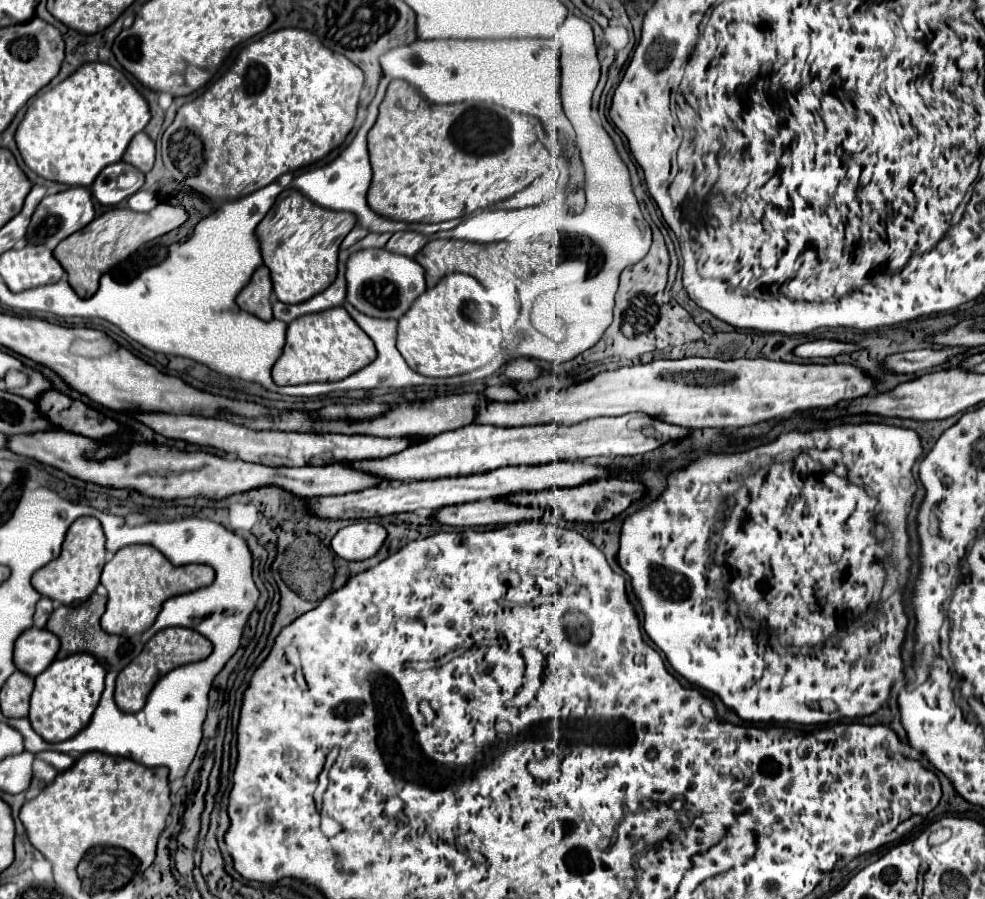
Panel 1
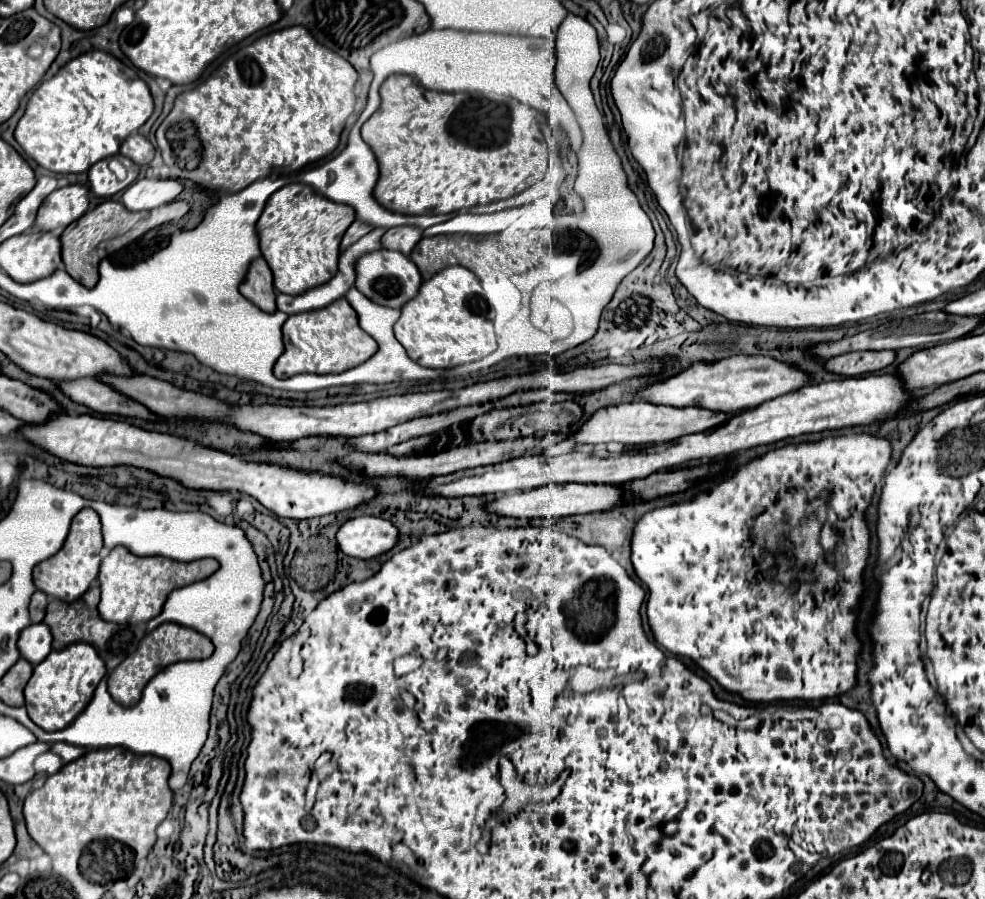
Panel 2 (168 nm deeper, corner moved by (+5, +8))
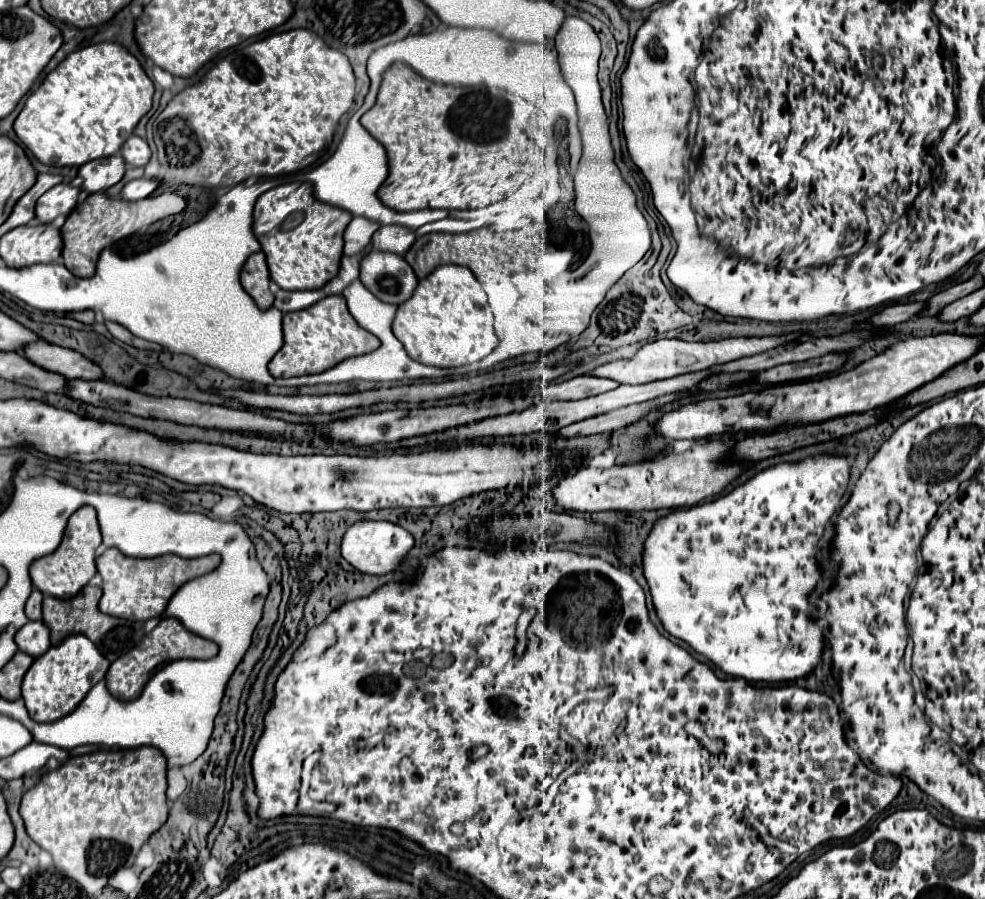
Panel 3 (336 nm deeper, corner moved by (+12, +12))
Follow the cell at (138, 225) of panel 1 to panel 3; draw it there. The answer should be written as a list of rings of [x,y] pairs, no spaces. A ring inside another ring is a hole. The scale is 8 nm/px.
[[[93,193],[83,203],[71,211],[67,217],[61,235],[63,235],[63,265],[77,277],[91,277],[95,273],[95,265],[99,259],[99,253],[133,233],[137,233],[141,227],[147,227],[159,219],[165,219],[169,215],[177,215],[185,209],[187,201],[177,193],[163,193],[157,197],[145,197],[139,201],[125,201],[125,199],[111,199],[105,193]]]

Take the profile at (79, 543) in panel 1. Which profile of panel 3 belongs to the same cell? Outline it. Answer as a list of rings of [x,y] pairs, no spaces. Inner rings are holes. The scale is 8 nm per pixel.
[[[85,505],[71,515],[69,525],[63,535],[63,541],[57,547],[57,551],[53,551],[47,557],[37,559],[31,565],[29,573],[31,573],[33,587],[45,595],[51,595],[51,597],[73,599],[89,583],[89,579],[97,573],[95,551],[99,545],[101,545],[101,531],[99,531],[99,523],[97,523],[97,513],[93,507]]]

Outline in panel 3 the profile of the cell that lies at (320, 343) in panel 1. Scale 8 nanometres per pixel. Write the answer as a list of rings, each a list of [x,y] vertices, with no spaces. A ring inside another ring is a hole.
[[[333,295],[321,299],[319,303],[303,311],[283,315],[283,335],[285,345],[269,363],[269,371],[273,377],[299,377],[323,373],[335,367],[337,363],[345,361],[347,357],[371,353],[381,345],[381,341],[375,335],[359,327],[359,323],[349,313],[343,295]]]

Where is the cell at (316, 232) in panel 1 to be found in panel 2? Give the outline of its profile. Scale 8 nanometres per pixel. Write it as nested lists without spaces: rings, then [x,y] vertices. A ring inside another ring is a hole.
[[[290,183],[272,193],[256,229],[262,255],[274,275],[274,287],[286,295],[300,295],[326,283],[336,273],[340,239],[354,219],[356,213],[350,205],[334,203],[304,183]]]

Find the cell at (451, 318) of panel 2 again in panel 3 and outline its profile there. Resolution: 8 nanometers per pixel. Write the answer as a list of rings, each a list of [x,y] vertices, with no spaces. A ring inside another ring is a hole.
[[[441,265],[419,281],[415,295],[397,309],[393,333],[411,359],[433,367],[469,365],[481,361],[499,345],[487,293],[475,275],[461,265]]]

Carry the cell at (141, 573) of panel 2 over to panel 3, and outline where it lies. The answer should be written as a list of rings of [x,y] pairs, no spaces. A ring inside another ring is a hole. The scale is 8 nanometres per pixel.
[[[107,549],[97,557],[97,571],[103,577],[103,597],[99,601],[99,609],[103,613],[121,617],[147,621],[153,617],[161,617],[173,593],[187,581],[211,573],[221,563],[221,555],[207,555],[197,559],[183,559],[179,555],[163,555],[153,559],[135,559],[123,555],[119,549]]]

